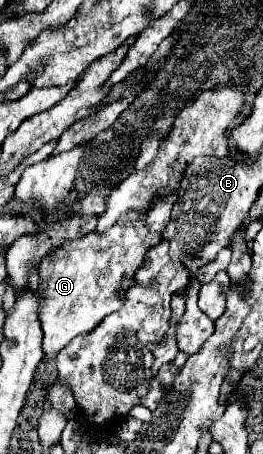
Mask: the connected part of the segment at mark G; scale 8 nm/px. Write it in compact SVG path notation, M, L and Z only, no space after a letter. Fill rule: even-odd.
M177 193L157 197L149 211L143 215L129 211L123 213L117 223L107 231L93 231L81 239L69 239L47 255L39 267L43 299L41 299L41 325L43 325L43 353L55 357L75 335L95 329L95 323L105 315L119 311L125 297L119 297L119 279L123 275L135 275L147 247L159 243L163 229L169 223L171 207Z

